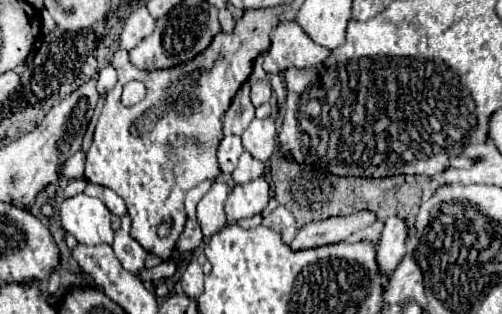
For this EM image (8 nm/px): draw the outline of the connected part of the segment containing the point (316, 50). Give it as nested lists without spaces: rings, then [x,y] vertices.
[[[297,21],[279,23],[271,33],[271,47],[265,53],[265,72],[279,73],[289,67],[311,67],[325,61],[327,49],[313,43],[311,37],[305,35],[307,33],[299,27]]]

